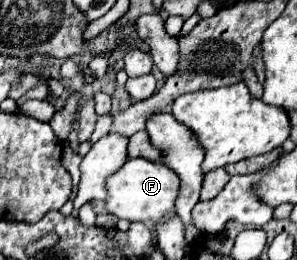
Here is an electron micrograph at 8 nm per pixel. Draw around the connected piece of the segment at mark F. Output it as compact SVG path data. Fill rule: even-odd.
M129 159L121 171L107 179L107 211L125 221L143 221L151 225L165 223L175 217L175 199L179 197L181 177L163 163L145 159Z

